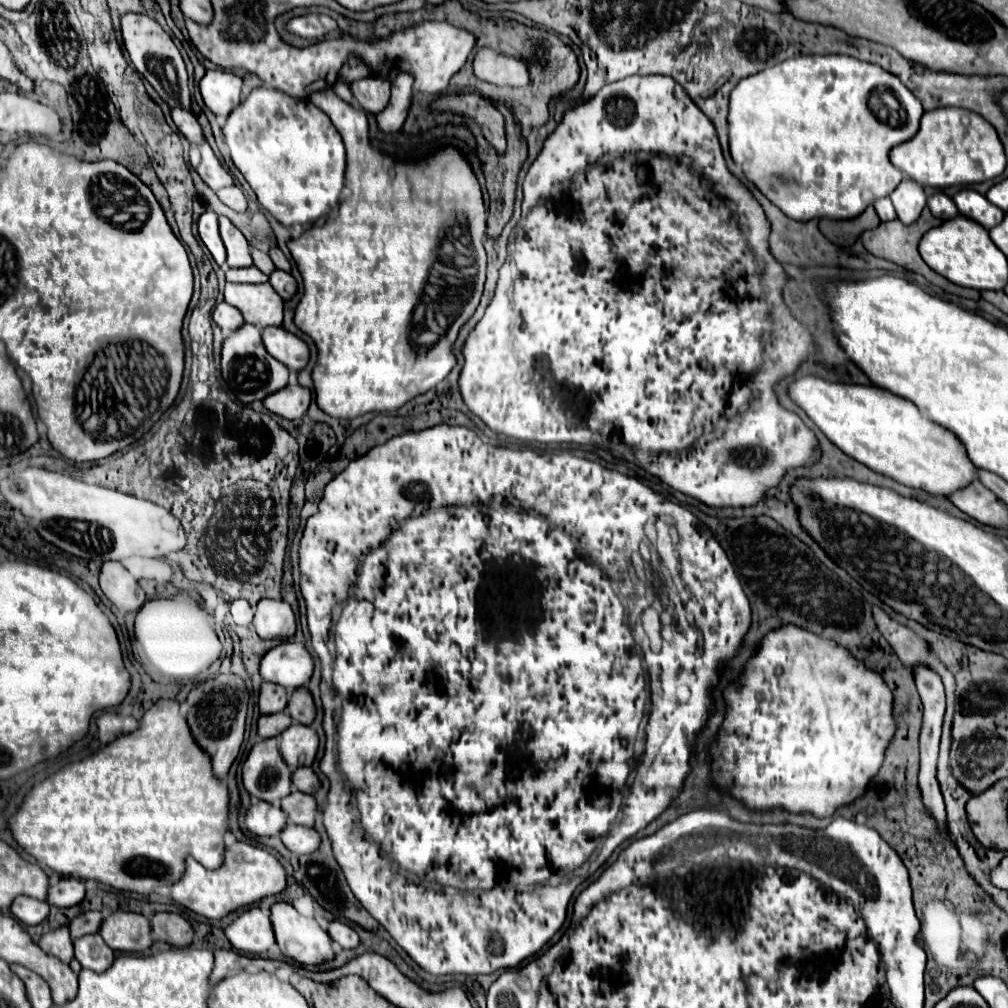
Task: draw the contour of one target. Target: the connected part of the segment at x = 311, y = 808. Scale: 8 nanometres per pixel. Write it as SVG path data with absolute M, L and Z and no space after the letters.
M292 791L292 795L286 795L280 803L282 811L288 815L288 823L296 825L314 825L316 817L316 801L312 795Z

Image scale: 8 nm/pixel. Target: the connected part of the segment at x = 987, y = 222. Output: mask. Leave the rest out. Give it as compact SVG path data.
M962 189L954 195L954 203L960 209L962 215L974 219L986 229L992 229L996 223L1004 219L1004 211L1000 211L996 205L988 203L988 199L972 189Z

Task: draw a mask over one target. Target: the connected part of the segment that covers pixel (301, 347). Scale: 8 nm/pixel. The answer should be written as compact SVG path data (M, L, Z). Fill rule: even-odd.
M264 327L262 341L266 351L290 371L300 371L310 359L308 345L282 327Z

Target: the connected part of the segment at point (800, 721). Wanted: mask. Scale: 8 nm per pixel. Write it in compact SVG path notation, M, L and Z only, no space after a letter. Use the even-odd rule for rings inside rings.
M782 627L780 631L772 631L772 635L768 635L768 639L764 639L764 643L760 643L760 651L756 653L756 657L752 657L746 665L746 673L742 677L742 689L740 693L734 689L728 689L726 693L726 701L728 701L728 731L722 726L718 732L716 745L710 748L717 748L713 753L714 764L714 783L730 788L734 793L734 797L738 797L740 801L746 803L746 807L750 809L786 809L792 813L800 813L800 811L810 811L816 817L828 817L832 815L840 805L848 805L856 799L856 795L860 795L860 791L864 791L864 783L868 783L868 779L872 779L872 775L878 773L880 765L882 765L882 755L886 745L890 743L892 735L894 735L894 719L892 719L892 693L886 687L886 683L882 681L880 675L872 673L870 669L864 667L862 661L854 659L852 655L848 655L848 651L844 651L844 647L836 647L836 643L832 643L830 639L816 639L816 635L808 635L808 631L800 631L800 627ZM742 739L742 745L736 749L733 740Z

